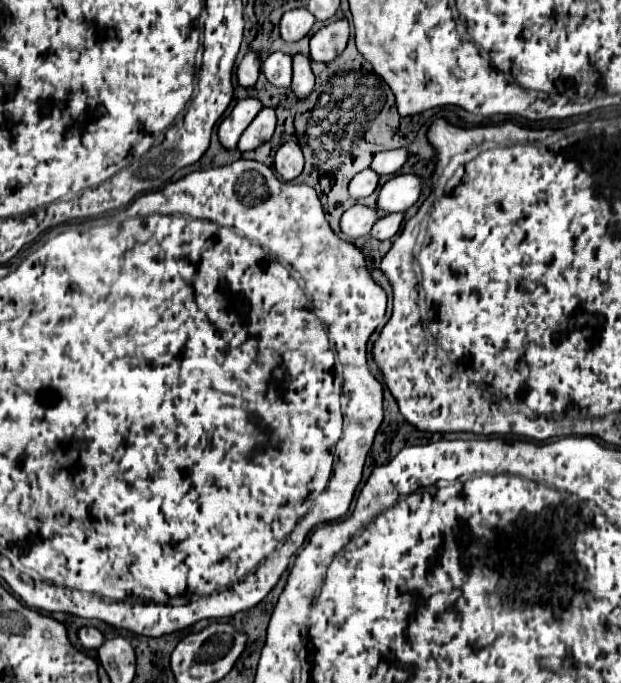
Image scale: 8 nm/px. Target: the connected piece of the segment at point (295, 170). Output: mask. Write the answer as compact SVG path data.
M286 142L278 148L276 152L276 162L274 168L278 170L278 174L284 180L294 180L300 176L302 168L304 168L304 158L302 158L302 150L296 142Z

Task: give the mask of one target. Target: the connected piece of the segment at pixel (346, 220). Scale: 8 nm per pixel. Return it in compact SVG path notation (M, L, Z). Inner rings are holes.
M356 204L356 206L348 208L342 214L342 218L340 218L340 230L342 230L342 234L348 240L356 240L356 238L362 238L362 236L370 234L370 228L376 222L376 218L378 216L376 216L374 208Z

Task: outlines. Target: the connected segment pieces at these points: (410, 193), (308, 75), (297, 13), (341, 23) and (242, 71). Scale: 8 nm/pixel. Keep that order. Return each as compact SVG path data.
M396 174L378 190L378 210L386 214L406 212L420 198L420 178L414 174Z
M298 54L294 56L294 78L292 78L292 92L296 98L304 100L314 90L314 74L310 70L310 58Z
M296 8L296 10L286 12L282 16L282 20L280 20L282 40L284 42L298 42L298 40L302 40L310 32L314 22L316 22L314 16L306 8Z
M338 20L320 28L310 38L310 58L314 62L324 62L324 64L332 62L344 52L348 44L348 36L350 36L350 30L346 20Z
M250 52L250 54L246 54L246 58L240 62L240 66L236 70L238 84L244 88L250 88L256 84L258 74L260 74L260 58L258 58L258 54Z

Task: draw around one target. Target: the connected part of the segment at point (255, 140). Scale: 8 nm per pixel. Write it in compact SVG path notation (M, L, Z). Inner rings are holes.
M262 108L258 116L252 120L252 124L246 128L246 132L238 140L238 150L248 152L256 150L258 146L266 144L276 128L276 114L272 108Z

